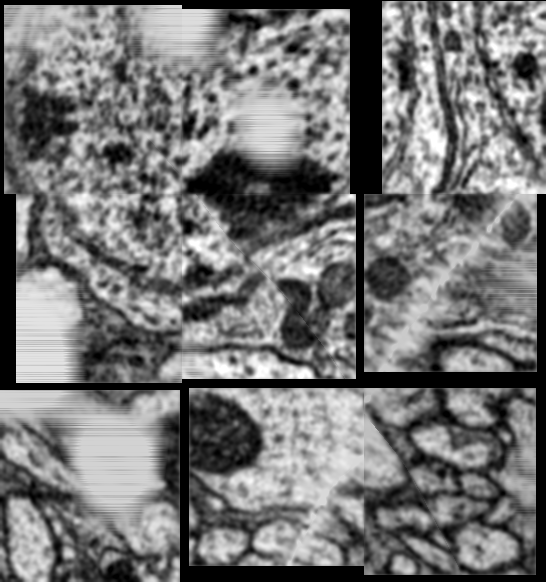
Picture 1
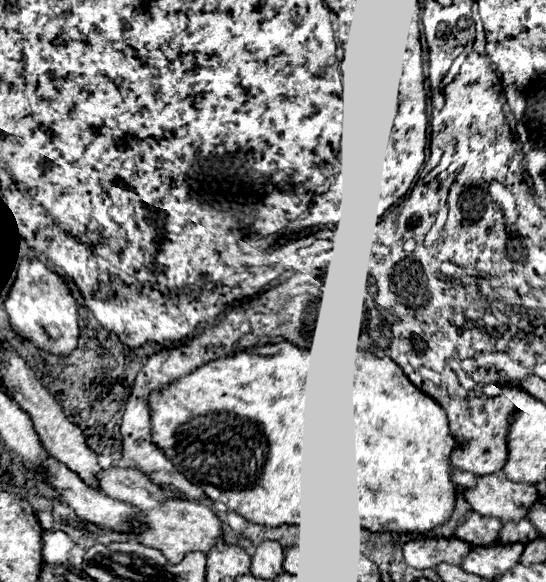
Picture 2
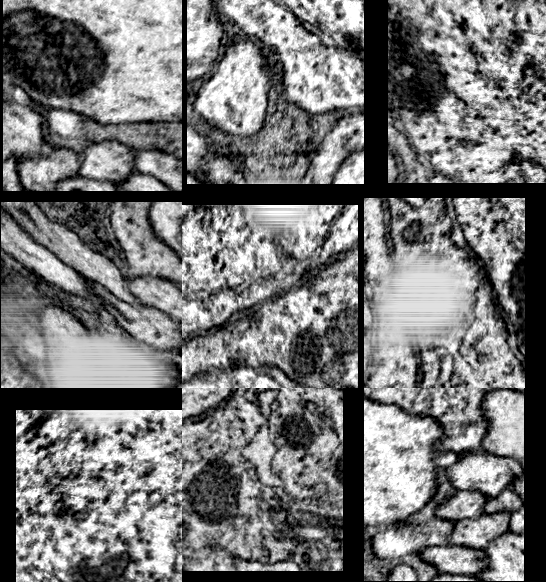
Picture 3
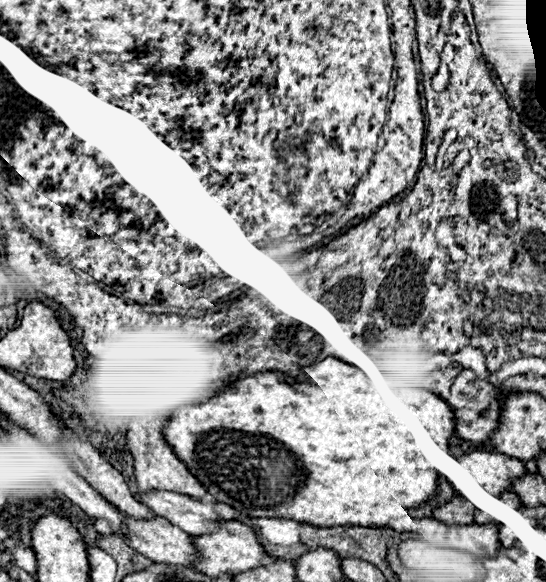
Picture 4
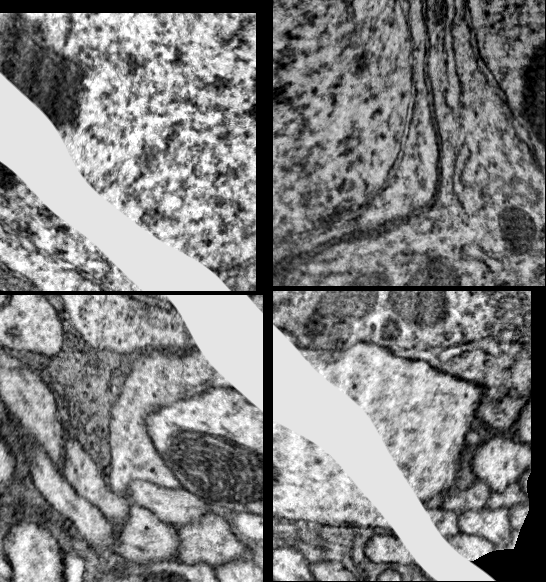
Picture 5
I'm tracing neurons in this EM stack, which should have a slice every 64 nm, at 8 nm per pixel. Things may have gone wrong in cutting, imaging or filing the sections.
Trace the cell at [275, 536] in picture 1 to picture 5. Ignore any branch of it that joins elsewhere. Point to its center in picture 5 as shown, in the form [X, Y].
[289, 567]

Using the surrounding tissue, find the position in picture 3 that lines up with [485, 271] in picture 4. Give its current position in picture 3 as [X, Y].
[301, 499]

